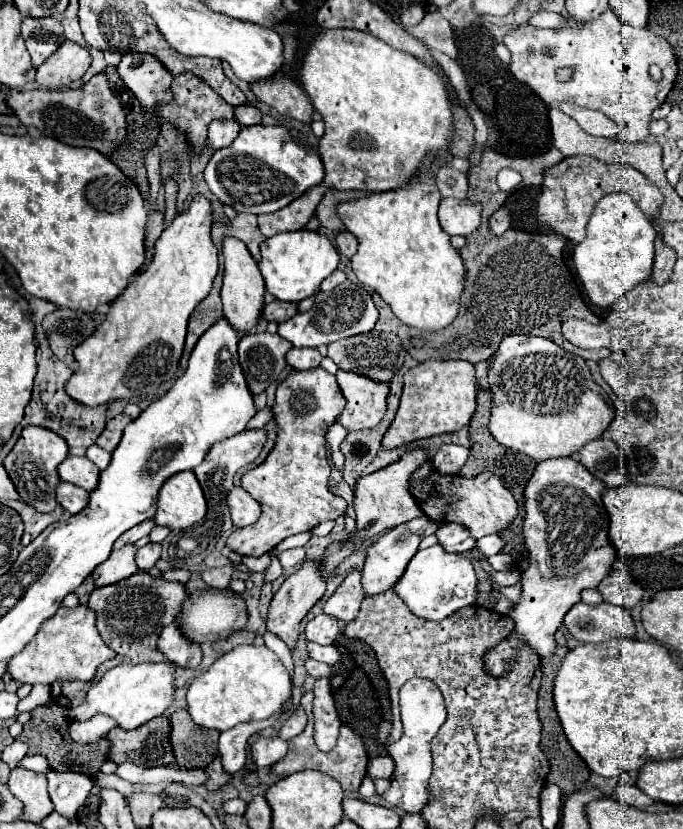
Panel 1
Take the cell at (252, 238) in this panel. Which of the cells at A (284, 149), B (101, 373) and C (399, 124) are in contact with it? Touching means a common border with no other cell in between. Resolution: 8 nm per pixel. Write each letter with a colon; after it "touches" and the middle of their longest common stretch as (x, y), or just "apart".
A: touches (248, 212)
B: touches (211, 236)
C: touches (258, 228)

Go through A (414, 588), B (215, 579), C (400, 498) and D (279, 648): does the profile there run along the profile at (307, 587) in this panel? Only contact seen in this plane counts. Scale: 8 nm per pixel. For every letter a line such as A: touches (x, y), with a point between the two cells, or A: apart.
A: apart
B: apart
C: touches (321, 569)
D: touches (279, 638)

